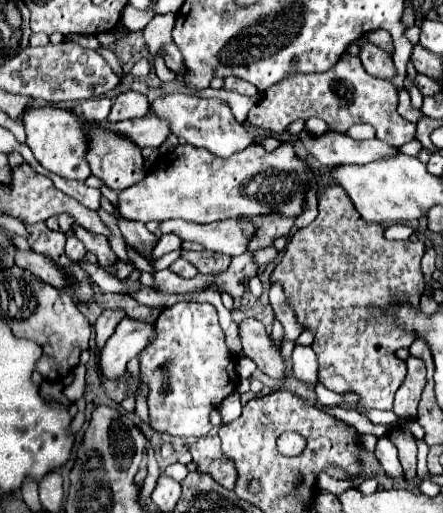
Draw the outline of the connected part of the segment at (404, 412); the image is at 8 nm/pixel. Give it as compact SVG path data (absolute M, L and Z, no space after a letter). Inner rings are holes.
M410 357L406 363L408 363L408 375L402 381L400 389L396 391L392 411L402 419L414 419L418 403L420 403L420 395L426 385L426 367L416 357Z

